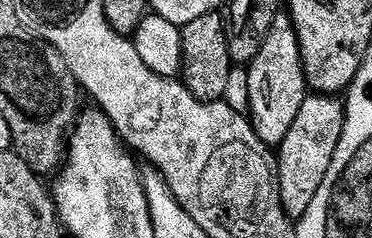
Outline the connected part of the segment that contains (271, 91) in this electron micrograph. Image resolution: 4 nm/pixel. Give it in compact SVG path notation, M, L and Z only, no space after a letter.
M296 46L264 47L258 50L257 57L251 64L252 74L261 78L261 88L256 88L251 99L251 111L253 115L257 114L255 123L262 141L279 145L293 128L295 117L299 117L299 109L303 109L307 98L307 76L300 50Z

